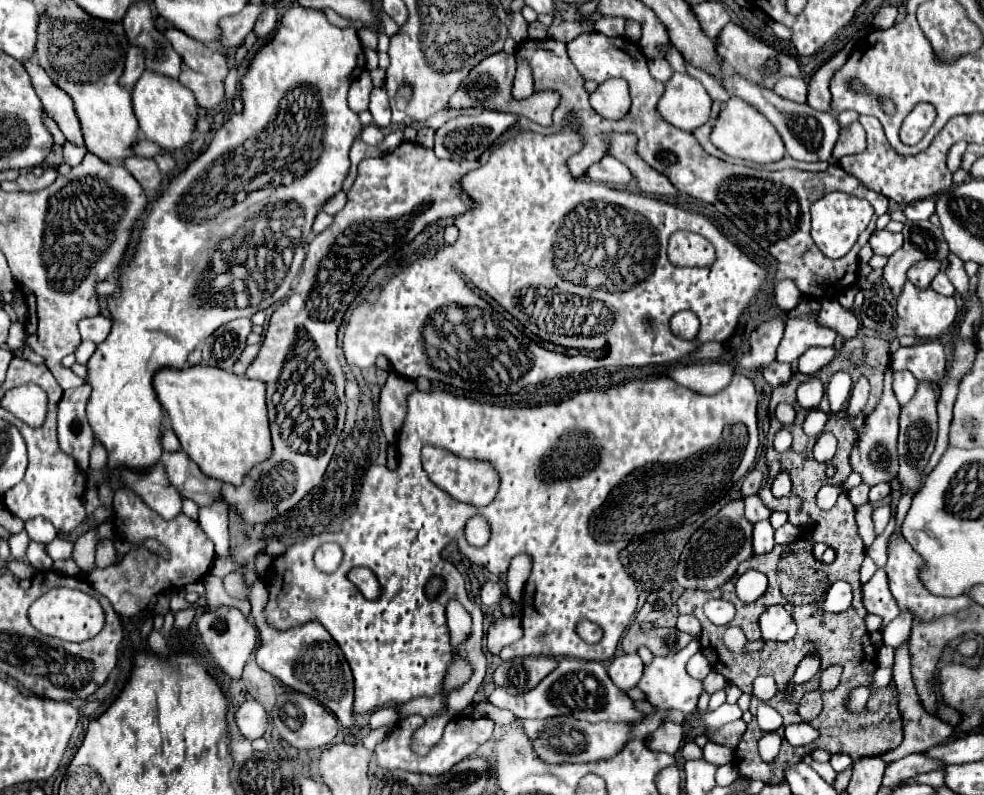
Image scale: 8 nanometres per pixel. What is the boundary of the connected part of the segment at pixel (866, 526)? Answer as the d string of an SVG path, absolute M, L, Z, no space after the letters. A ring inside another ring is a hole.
M891 493L885 499L878 502L868 501L865 505L861 505L857 509L857 527L859 527L859 535L865 543L865 547L869 547L875 541L875 531L873 531L873 521L871 521L871 509L890 505Z

